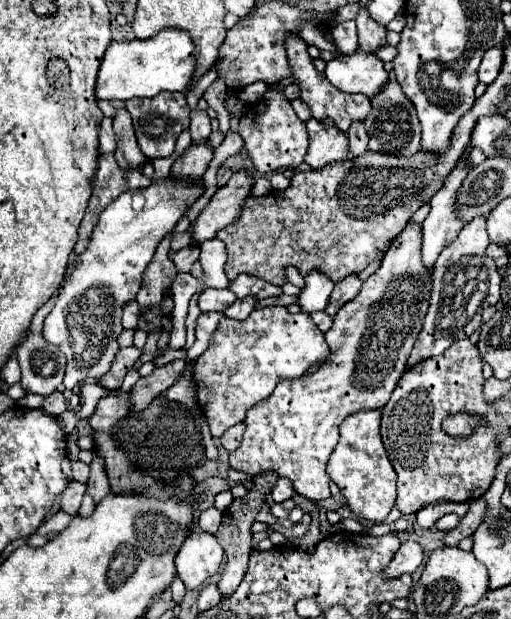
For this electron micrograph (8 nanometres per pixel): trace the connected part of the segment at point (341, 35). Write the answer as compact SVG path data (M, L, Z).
M340 22L332 28L332 38L342 54L350 54L358 50L358 34L356 34L356 22Z

